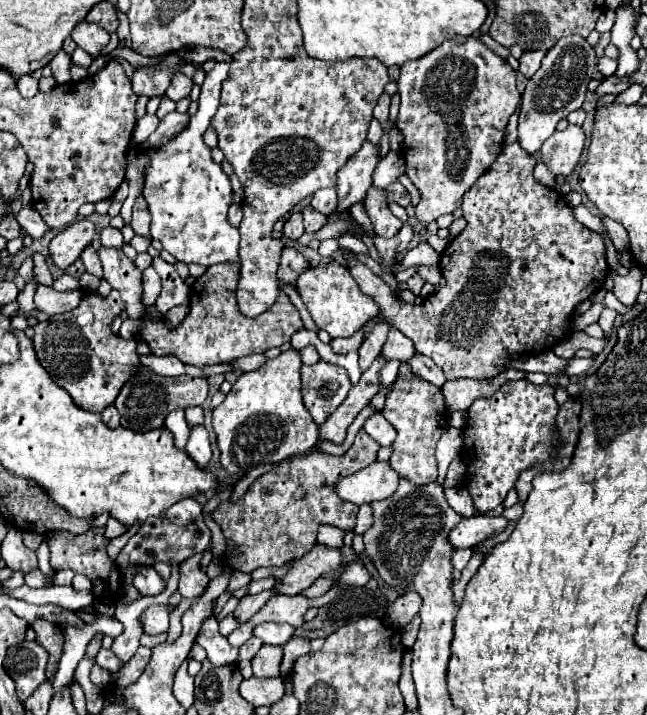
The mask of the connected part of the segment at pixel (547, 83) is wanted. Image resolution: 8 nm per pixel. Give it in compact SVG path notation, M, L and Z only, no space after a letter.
M566 35L546 53L542 59L542 67L538 73L528 79L528 85L522 93L520 121L518 121L518 141L524 151L530 155L536 153L542 143L554 133L560 119L564 119L570 111L580 109L588 91L588 81L592 79L596 67L594 47L580 35Z

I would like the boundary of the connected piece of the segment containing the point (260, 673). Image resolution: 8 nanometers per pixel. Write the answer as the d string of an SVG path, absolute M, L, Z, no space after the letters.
M262 645L262 649L252 659L254 677L278 677L282 661L282 647Z

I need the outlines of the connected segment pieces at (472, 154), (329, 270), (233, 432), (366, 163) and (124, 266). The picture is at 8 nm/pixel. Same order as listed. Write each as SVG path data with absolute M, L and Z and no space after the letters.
M456 35L420 59L406 61L400 69L400 113L396 127L404 135L406 175L420 191L416 217L424 225L440 215L454 213L462 195L496 161L502 151L504 129L520 105L516 71L496 57L474 35Z
M336 261L322 265L322 267L312 267L306 273L298 277L296 289L310 311L310 317L314 323L324 329L330 337L348 337L354 335L368 319L376 317L376 305L372 305L372 297L364 295L356 281L352 279L348 267L338 265Z
M288 349L256 371L242 373L226 399L214 409L212 425L218 437L220 463L228 473L244 475L258 465L302 455L318 443L318 425L302 403L300 367L300 351Z
M368 139L362 143L360 151L356 151L348 163L340 169L338 177L338 197L340 197L340 211L350 209L354 203L364 199L364 193L372 185L372 173L380 163L380 145L370 143Z
M102 247L98 251L102 267L104 267L104 279L112 285L112 289L120 291L120 297L124 301L124 311L130 319L144 317L144 301L142 301L142 271L118 249Z

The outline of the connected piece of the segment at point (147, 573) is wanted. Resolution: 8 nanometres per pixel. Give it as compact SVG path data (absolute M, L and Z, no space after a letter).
M140 565L140 569L134 573L132 585L142 593L142 595L158 595L164 589L164 581L156 573L154 567Z

